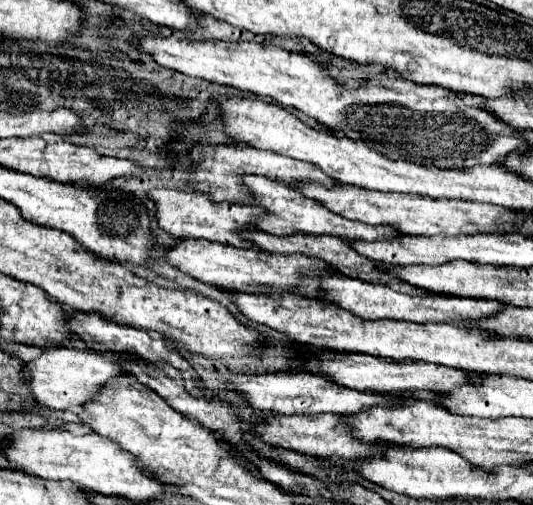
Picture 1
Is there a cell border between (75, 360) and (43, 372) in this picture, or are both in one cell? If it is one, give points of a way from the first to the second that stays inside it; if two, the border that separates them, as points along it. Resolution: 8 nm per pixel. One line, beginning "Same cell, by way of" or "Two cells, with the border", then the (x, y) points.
Same cell, by way of (59, 366)

